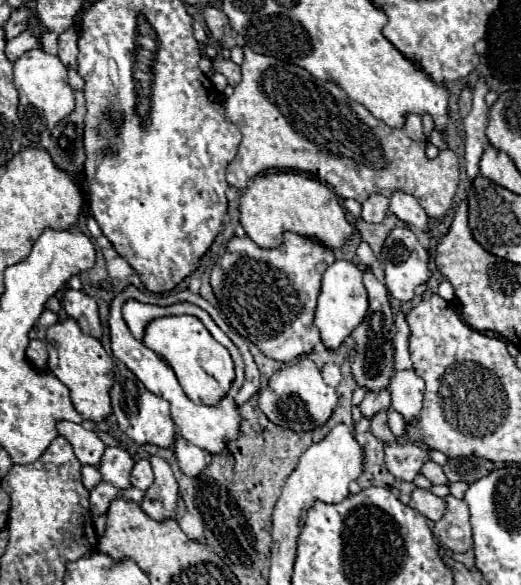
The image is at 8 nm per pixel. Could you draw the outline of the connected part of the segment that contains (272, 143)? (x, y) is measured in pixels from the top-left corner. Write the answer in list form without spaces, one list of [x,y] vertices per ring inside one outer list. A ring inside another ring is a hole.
[[[246,47],[242,63],[242,81],[234,87],[232,97],[226,99],[226,119],[232,121],[242,133],[238,153],[226,171],[226,181],[236,189],[244,189],[248,185],[248,179],[256,177],[262,171],[296,169],[316,175],[320,181],[328,183],[336,191],[336,195],[344,199],[356,199],[360,203],[374,193],[392,197],[396,191],[404,191],[416,197],[422,209],[432,219],[440,219],[452,205],[460,175],[458,159],[450,149],[440,151],[438,159],[426,157],[426,137],[422,131],[420,115],[408,113],[404,127],[392,129],[384,121],[368,117],[368,109],[352,101],[338,85],[316,79],[298,65],[278,61],[276,57],[268,55],[258,55],[250,47]]]

